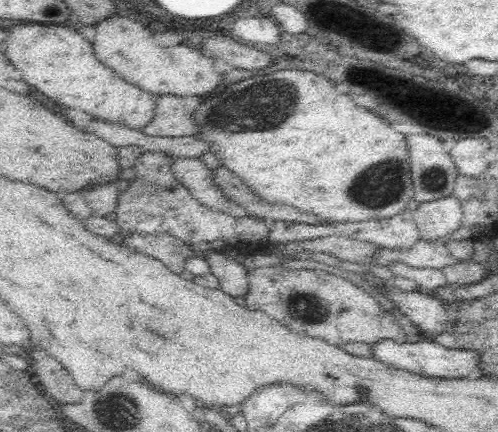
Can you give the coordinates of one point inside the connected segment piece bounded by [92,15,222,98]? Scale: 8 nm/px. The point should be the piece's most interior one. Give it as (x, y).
(163, 70)

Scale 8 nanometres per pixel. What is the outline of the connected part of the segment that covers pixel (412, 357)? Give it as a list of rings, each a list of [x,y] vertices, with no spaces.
[[[383,338],[371,344],[371,357],[392,368],[402,368],[417,375],[443,379],[466,377],[477,366],[478,355],[472,350],[449,349],[436,341],[428,340],[396,343],[392,339]]]

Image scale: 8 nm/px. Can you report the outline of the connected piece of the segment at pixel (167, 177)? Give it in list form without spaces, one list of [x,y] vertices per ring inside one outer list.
[[[140,153],[131,167],[135,170],[134,177],[128,182],[126,190],[118,193],[116,208],[113,210],[116,214],[114,222],[118,230],[126,230],[134,234],[169,234],[185,244],[191,245],[196,242],[212,242],[212,240],[226,240],[230,246],[236,246],[239,250],[247,253],[253,253],[262,247],[264,240],[269,233],[271,223],[264,221],[260,217],[244,216],[244,218],[234,218],[223,212],[214,212],[205,206],[202,206],[189,192],[182,187],[171,171],[171,162],[174,157],[162,153]]]

